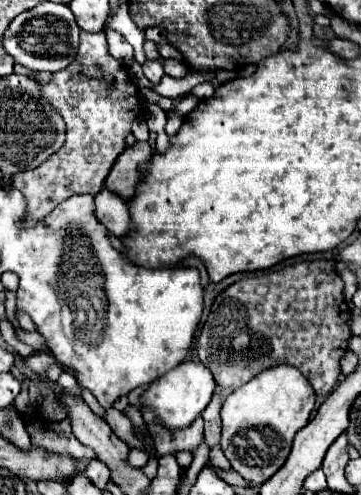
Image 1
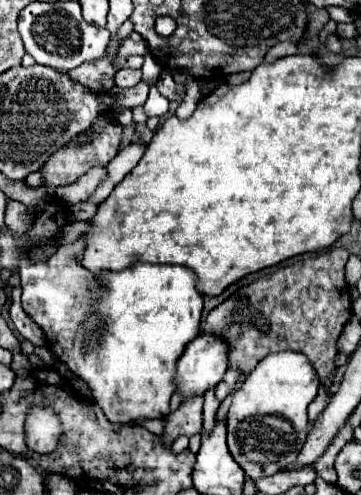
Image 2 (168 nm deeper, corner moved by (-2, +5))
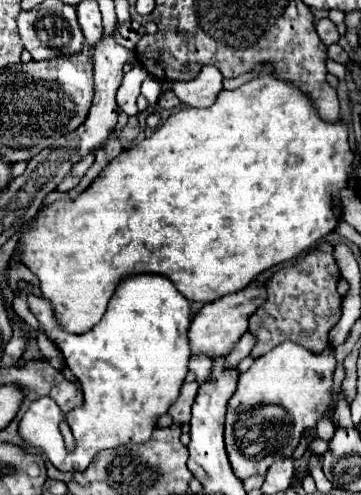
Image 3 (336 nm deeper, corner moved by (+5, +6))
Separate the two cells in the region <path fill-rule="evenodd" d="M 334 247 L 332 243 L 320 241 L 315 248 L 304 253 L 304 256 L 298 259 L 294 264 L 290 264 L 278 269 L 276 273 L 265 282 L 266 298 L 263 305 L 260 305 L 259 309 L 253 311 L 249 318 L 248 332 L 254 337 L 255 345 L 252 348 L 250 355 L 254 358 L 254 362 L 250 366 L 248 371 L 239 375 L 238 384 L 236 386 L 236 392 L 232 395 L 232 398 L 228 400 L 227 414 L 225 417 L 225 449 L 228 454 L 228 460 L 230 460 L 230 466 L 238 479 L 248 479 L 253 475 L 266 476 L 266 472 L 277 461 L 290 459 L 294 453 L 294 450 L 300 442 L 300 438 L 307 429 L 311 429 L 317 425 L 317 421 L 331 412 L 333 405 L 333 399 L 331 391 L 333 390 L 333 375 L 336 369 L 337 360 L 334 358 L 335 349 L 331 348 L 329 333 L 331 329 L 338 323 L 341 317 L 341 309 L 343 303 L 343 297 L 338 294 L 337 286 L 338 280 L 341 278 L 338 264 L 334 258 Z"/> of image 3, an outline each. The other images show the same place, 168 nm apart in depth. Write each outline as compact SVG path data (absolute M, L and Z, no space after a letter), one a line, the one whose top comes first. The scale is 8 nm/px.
M320 241L294 264L286 264L265 282L267 297L249 318L248 332L255 340L250 355L254 360L285 341L296 343L311 353L331 348L329 333L340 320L343 303L337 291L341 273L334 258L334 247L332 243Z
M285 341L255 359L250 369L239 375L236 392L228 400L224 429L228 460L238 479L248 479L253 475L266 476L268 469L277 461L290 459L303 433L314 428L317 421L331 412L332 376L337 367L334 353L334 348L326 348L322 353L311 353L296 343Z

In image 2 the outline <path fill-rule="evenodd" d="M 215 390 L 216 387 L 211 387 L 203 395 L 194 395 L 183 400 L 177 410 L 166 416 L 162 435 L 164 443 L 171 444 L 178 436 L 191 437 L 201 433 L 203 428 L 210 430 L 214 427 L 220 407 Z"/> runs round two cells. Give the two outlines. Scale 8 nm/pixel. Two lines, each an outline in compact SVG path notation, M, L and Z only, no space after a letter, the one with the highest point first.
M211 387L202 395L204 398L204 429L210 430L216 422L216 413L220 407L219 399L215 396L216 387Z
M194 395L183 400L177 410L170 412L165 421L162 435L164 443L171 444L178 436L191 437L202 432L204 427L204 398Z

